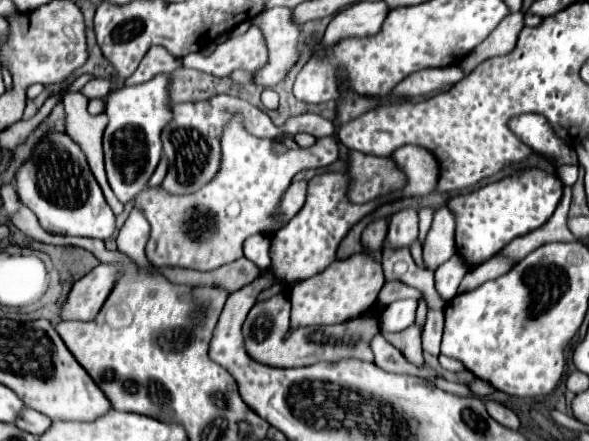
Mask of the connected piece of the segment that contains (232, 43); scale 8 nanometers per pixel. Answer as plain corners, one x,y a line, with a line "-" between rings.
253,25
249,27
247,33
230,37
226,42
219,44
210,56
203,53
189,53
183,59
183,67
207,71
217,77
227,77
235,69
245,67
247,71
255,71
267,62
268,51
265,41
259,29

